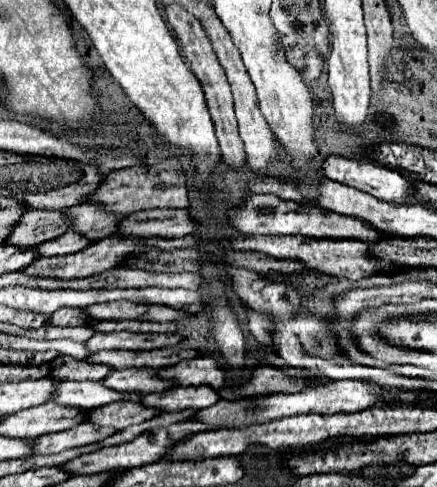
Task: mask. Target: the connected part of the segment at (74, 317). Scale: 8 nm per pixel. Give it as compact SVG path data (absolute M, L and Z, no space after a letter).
M63 307L49 317L47 324L59 327L73 327L73 325L84 325L89 321L87 313L79 307Z

